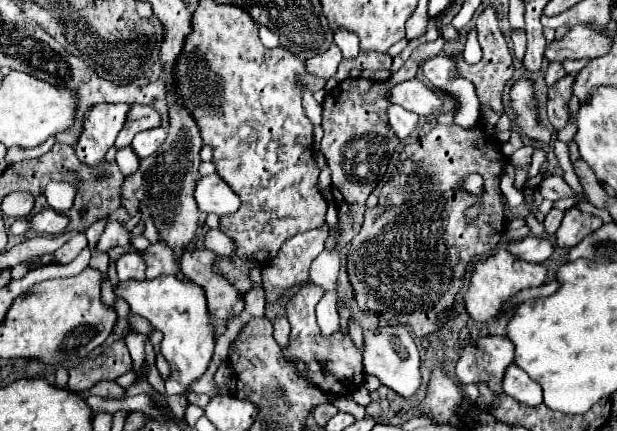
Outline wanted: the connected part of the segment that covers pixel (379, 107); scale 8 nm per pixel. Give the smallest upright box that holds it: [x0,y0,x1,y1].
[321,37,445,249]

